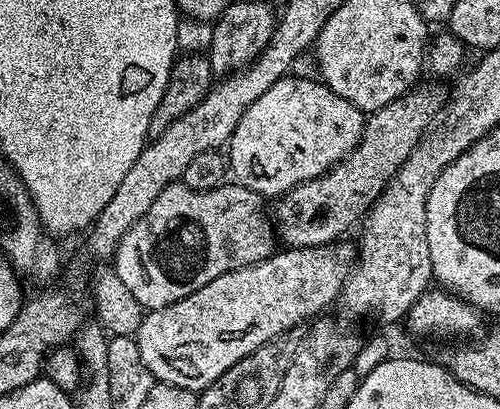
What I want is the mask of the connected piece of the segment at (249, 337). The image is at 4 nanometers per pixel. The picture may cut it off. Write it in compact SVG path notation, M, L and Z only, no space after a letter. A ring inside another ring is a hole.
M337 240L327 246L277 249L258 264L211 278L202 288L198 288L198 292L166 308L147 311L134 335L146 368L150 368L157 382L174 384L178 388L197 392L205 390L210 384L214 384L214 380L218 380L218 376L222 376L222 372L254 352L254 348L266 344L271 338L283 336L287 330L293 330L305 321L303 318L315 319L319 310L324 310L331 302L337 301L358 257L357 247L344 241L348 240Z

